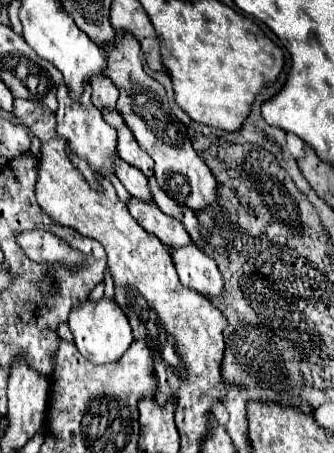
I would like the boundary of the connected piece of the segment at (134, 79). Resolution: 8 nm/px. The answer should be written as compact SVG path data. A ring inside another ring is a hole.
M122 33L116 35L112 45L104 45L104 53L106 53L106 75L120 91L116 111L126 121L140 147L154 159L154 175L158 179L158 185L174 201L190 209L204 209L206 205L212 205L216 201L214 175L194 151L190 137L186 133L186 125L176 115L172 115L164 87L144 71L140 43L130 33Z

